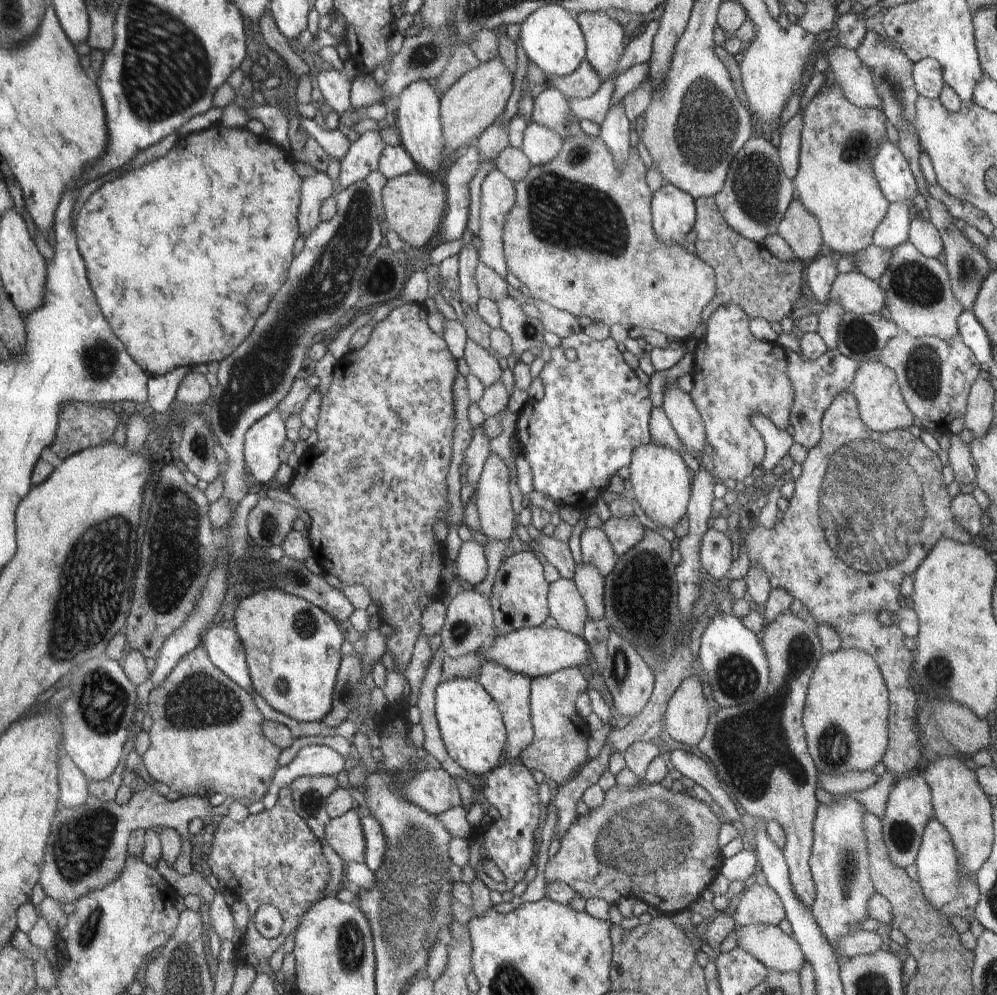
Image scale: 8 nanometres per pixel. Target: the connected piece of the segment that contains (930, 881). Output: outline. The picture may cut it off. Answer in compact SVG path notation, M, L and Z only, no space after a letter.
M936 817L928 822L924 830L915 863L924 898L928 899L928 904L931 904L932 908L942 912L947 919L960 916L971 922L975 918L974 908L978 906L978 900L980 900L980 888L976 884L976 876L964 874L964 868L960 868L960 856L956 854L952 838Z

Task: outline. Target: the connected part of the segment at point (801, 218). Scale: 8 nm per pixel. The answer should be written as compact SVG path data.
M794 198L789 204L784 215L784 220L778 224L778 236L790 246L797 259L812 260L822 250L822 234L820 224L813 216L805 210L798 198Z

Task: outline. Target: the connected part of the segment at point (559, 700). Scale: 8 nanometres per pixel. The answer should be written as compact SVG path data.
M565 668L560 672L532 679L530 706L534 740L520 754L518 762L528 770L540 770L548 780L563 785L569 777L588 764L588 733L580 729L582 718L576 710L576 700L589 688L584 674L578 668Z

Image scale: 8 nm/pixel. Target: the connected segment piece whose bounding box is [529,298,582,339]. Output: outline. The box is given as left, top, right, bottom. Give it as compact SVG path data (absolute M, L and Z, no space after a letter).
M530 298L529 302L532 302L538 308L540 322L546 331L554 332L562 339L568 338L568 336L572 336L576 332L582 332L577 318L569 312L554 308L554 306L550 306L550 304L542 300Z

